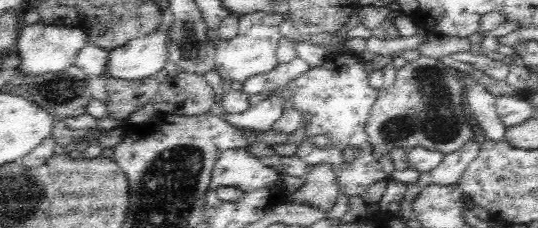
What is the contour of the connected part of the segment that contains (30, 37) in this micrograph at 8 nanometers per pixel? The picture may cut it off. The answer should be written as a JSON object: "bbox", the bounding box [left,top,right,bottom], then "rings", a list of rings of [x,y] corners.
{"bbox":[16,22,89,74],"rings":[[[41,22],[23,26],[16,42],[16,52],[20,56],[19,70],[28,74],[64,71],[74,66],[79,52],[89,44],[88,33],[80,28],[43,25]]]}

